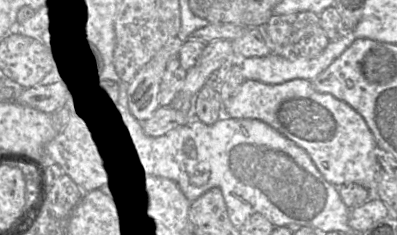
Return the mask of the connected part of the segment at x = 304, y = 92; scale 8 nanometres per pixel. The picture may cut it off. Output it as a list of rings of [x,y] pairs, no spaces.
[[[294,79],[282,84],[265,84],[245,80],[237,92],[223,102],[224,116],[238,119],[260,120],[304,149],[313,163],[330,184],[340,187],[347,183],[359,184],[374,194],[376,190],[376,148],[375,138],[364,118],[350,105],[328,93],[317,92],[311,81]]]

